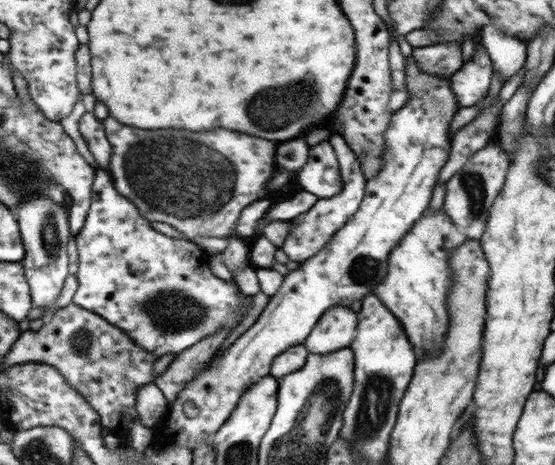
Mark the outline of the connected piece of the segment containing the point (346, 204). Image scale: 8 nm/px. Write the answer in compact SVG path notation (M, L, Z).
M332 133L328 142L332 144L332 148L336 152L340 177L343 178L343 188L334 197L319 199L310 210L296 216L296 218L291 218L292 227L289 229L290 234L285 237L282 250L289 260L294 260L294 262L302 263L324 250L337 235L337 232L343 228L342 226L358 211L365 196L366 180L363 178L360 162L352 152L352 148L337 133Z

